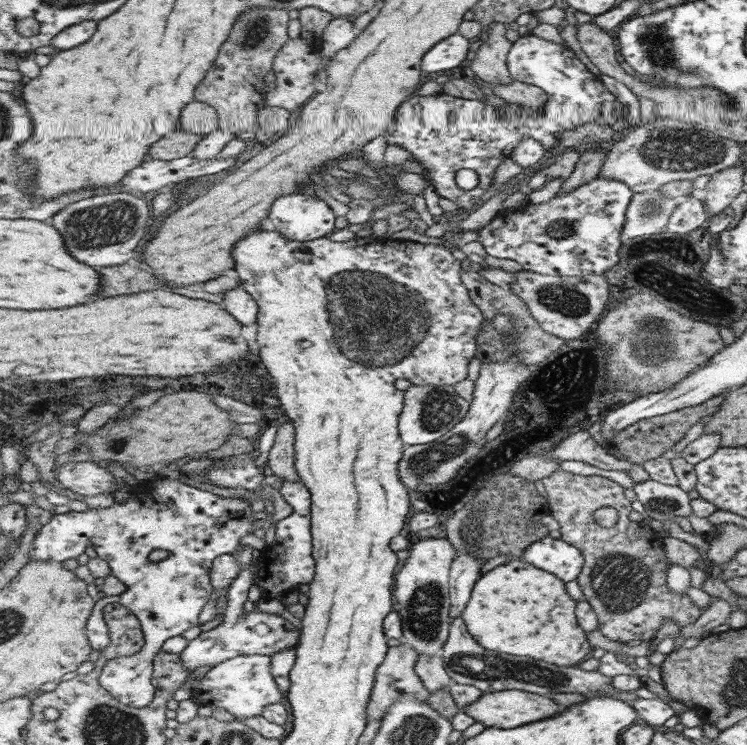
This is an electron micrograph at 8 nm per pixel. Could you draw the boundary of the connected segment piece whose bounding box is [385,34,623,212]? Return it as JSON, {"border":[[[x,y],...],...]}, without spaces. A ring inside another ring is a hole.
{"border":[[[527,34],[513,43],[508,67],[514,80],[537,85],[547,91],[550,99],[538,116],[532,116],[526,106],[512,102],[507,102],[506,107],[495,107],[485,100],[457,98],[444,92],[414,95],[399,107],[395,124],[385,134],[387,144],[411,152],[411,158],[425,168],[435,192],[457,203],[459,210],[471,212],[480,206],[476,201],[493,184],[499,164],[510,158],[513,148],[517,148],[523,138],[537,140],[547,156],[559,146],[563,131],[589,122],[611,127],[623,116],[623,104],[605,88],[601,76],[589,72],[589,68],[568,47]],[[461,169],[471,169],[477,174],[479,182],[474,189],[462,190],[455,182]]]}

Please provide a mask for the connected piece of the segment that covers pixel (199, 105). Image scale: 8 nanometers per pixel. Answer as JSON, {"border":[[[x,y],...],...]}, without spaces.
{"border":[[[195,100],[182,112],[180,128],[185,132],[206,137],[221,128],[218,111],[210,104]]]}

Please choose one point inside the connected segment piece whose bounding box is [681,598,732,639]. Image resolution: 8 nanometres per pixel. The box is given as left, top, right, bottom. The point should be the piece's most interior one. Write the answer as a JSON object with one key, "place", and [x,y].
{"place":[718,611]}

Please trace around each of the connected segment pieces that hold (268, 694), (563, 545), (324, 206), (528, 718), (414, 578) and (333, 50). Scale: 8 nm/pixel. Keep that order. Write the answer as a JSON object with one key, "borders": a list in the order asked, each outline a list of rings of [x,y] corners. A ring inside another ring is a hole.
{"borders":[[[[237,656],[212,667],[192,693],[191,700],[197,705],[224,708],[238,721],[261,716],[271,704],[282,702],[283,691],[275,682],[271,656]]],[[[549,536],[531,544],[524,552],[523,559],[537,568],[555,572],[565,582],[577,581],[586,563],[582,549],[562,538],[553,539]]],[[[301,193],[275,200],[269,220],[283,236],[299,242],[327,237],[336,231],[333,208],[317,196]]],[[[509,690],[484,692],[477,702],[467,705],[464,708],[464,712],[469,713],[477,722],[482,723],[485,727],[508,729],[551,718],[554,714],[566,708],[566,706],[561,706],[561,704],[557,704],[557,702],[545,698],[545,696],[537,696],[537,694],[527,691]]],[[[447,538],[414,539],[409,557],[397,574],[394,595],[400,605],[403,620],[403,642],[415,648],[417,653],[443,656],[443,648],[449,642],[451,622],[450,578],[458,549]]],[[[336,17],[325,28],[319,46],[324,57],[333,58],[340,50],[347,48],[359,35],[347,18]]]]}

